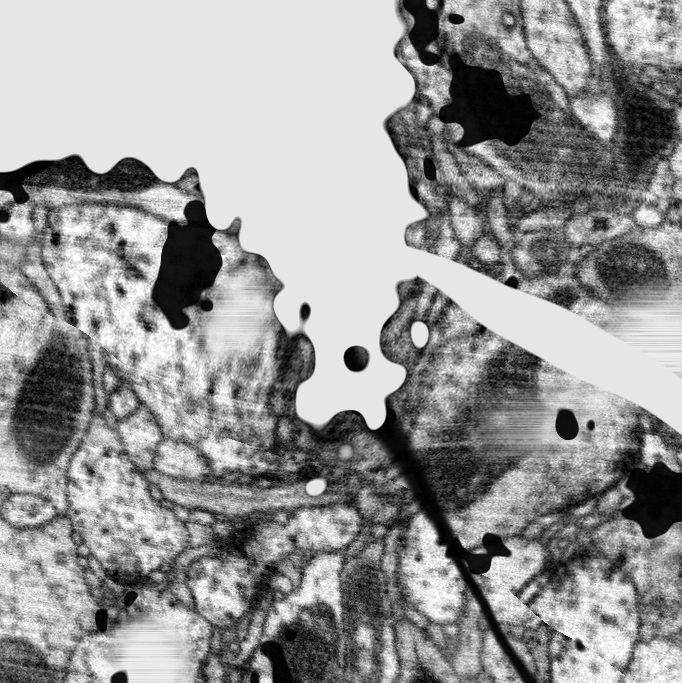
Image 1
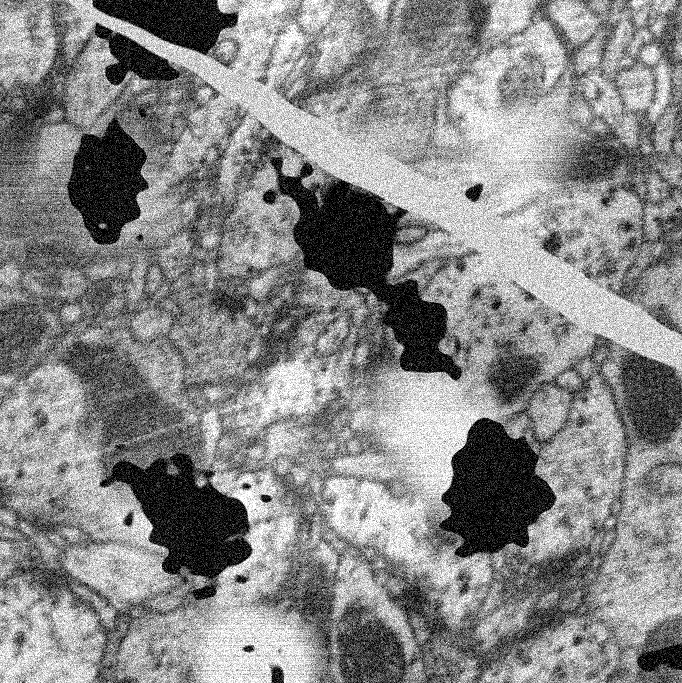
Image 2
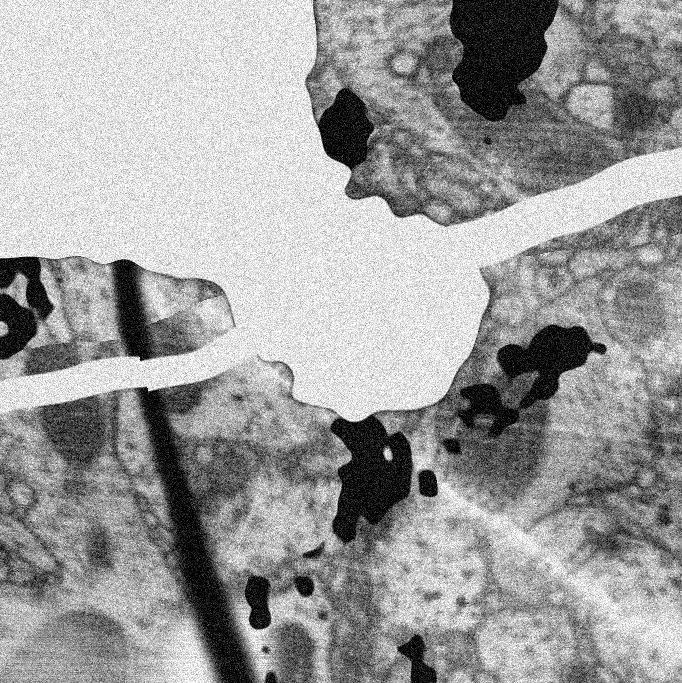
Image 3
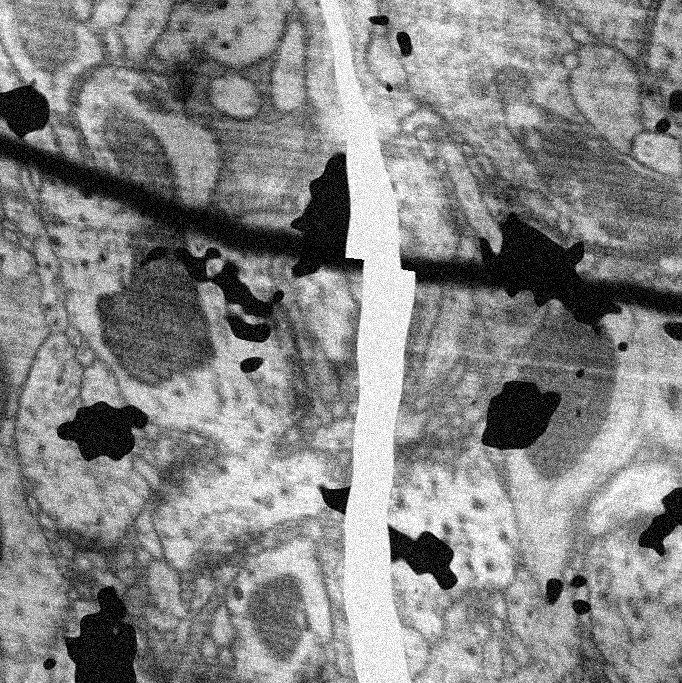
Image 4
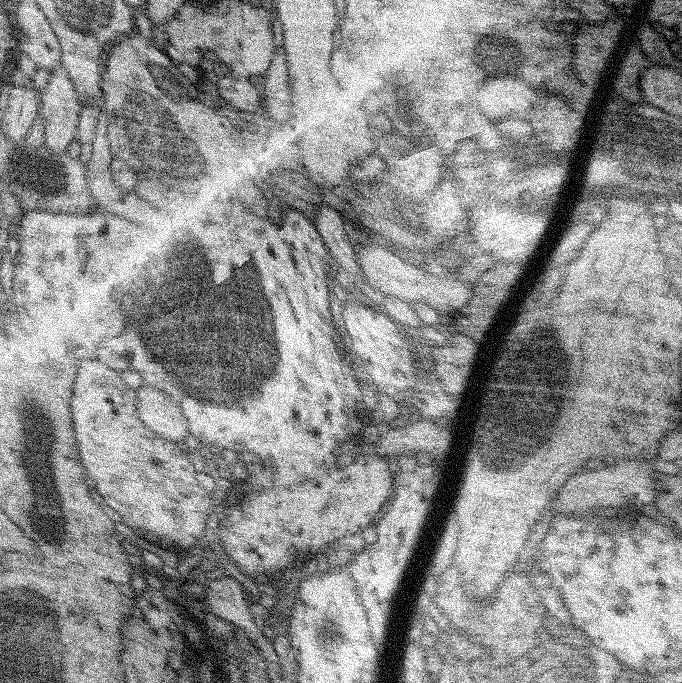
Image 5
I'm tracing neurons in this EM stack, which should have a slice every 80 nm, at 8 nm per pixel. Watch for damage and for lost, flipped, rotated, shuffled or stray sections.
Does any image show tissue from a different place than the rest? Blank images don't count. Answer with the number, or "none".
none

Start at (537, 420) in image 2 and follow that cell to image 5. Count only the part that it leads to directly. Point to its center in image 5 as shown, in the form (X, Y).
(161, 415)

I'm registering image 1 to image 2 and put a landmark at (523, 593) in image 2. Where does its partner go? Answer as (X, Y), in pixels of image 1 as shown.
(161, 600)

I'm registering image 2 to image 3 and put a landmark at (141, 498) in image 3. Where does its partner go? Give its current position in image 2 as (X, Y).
(616, 498)

